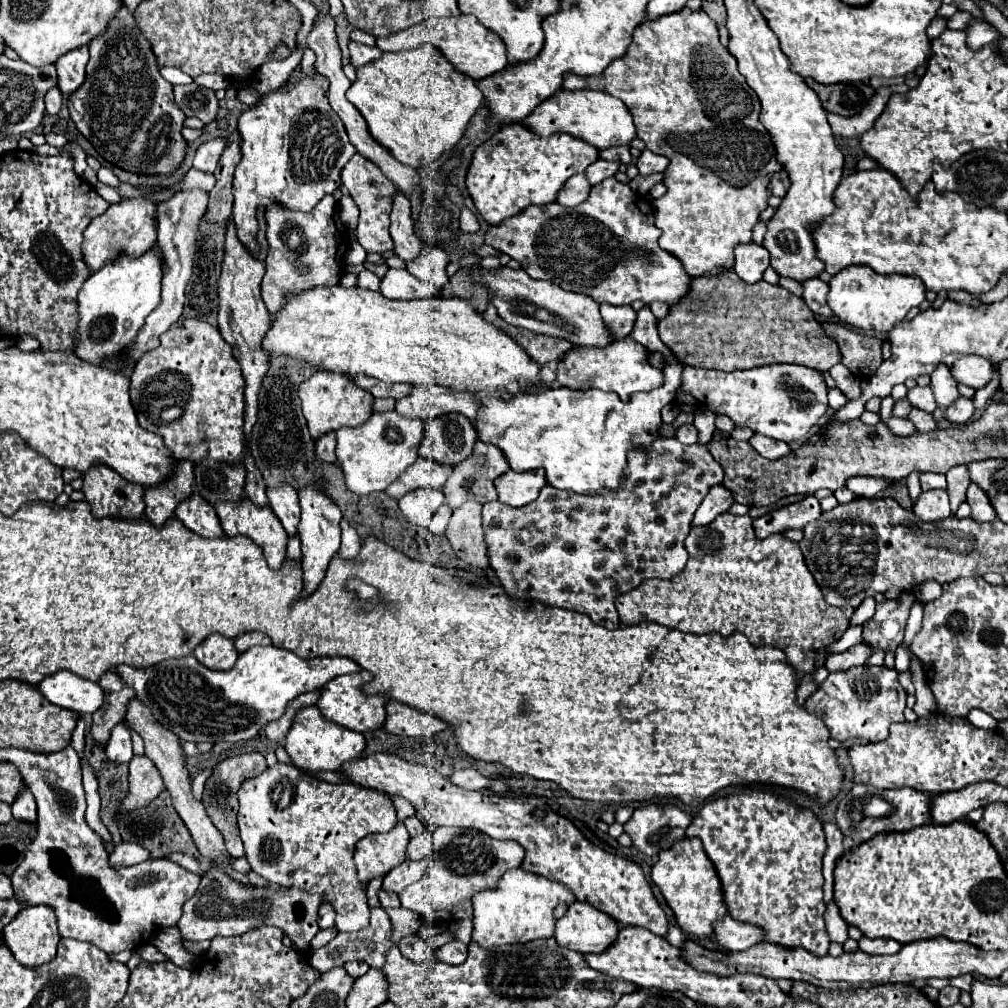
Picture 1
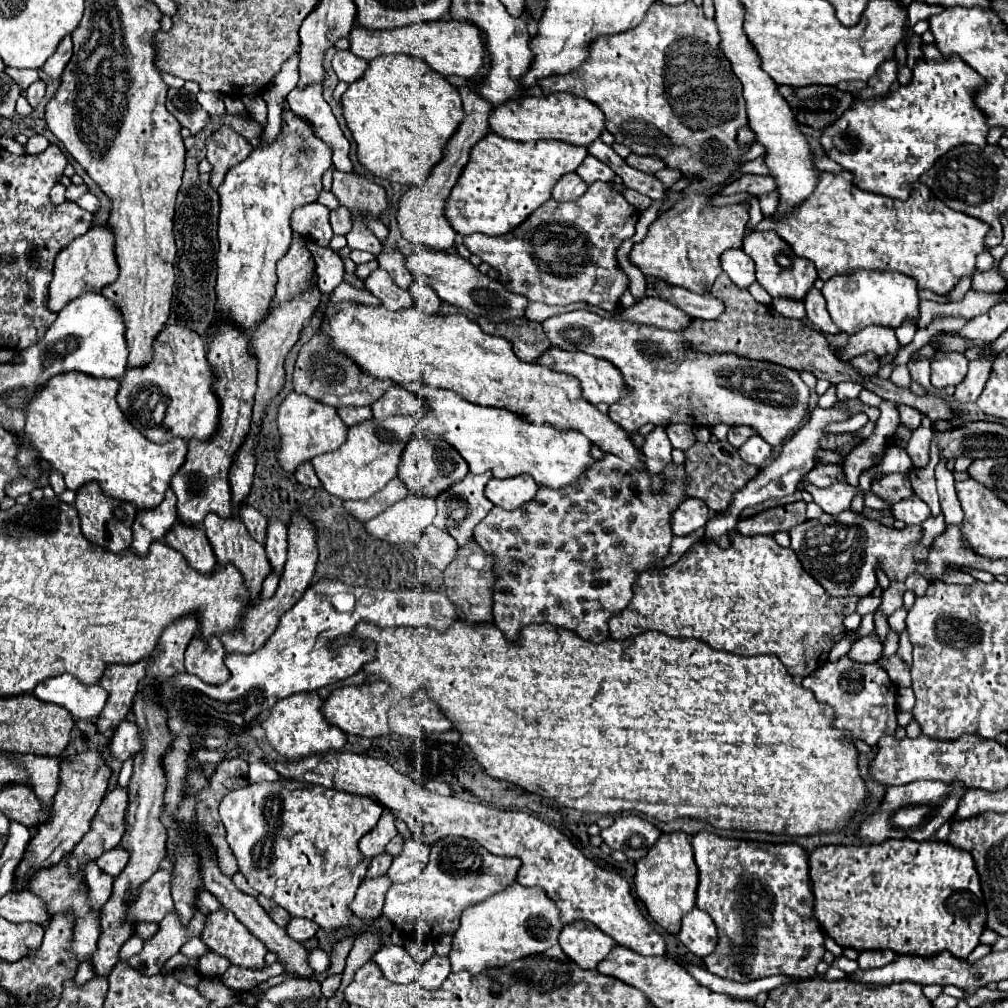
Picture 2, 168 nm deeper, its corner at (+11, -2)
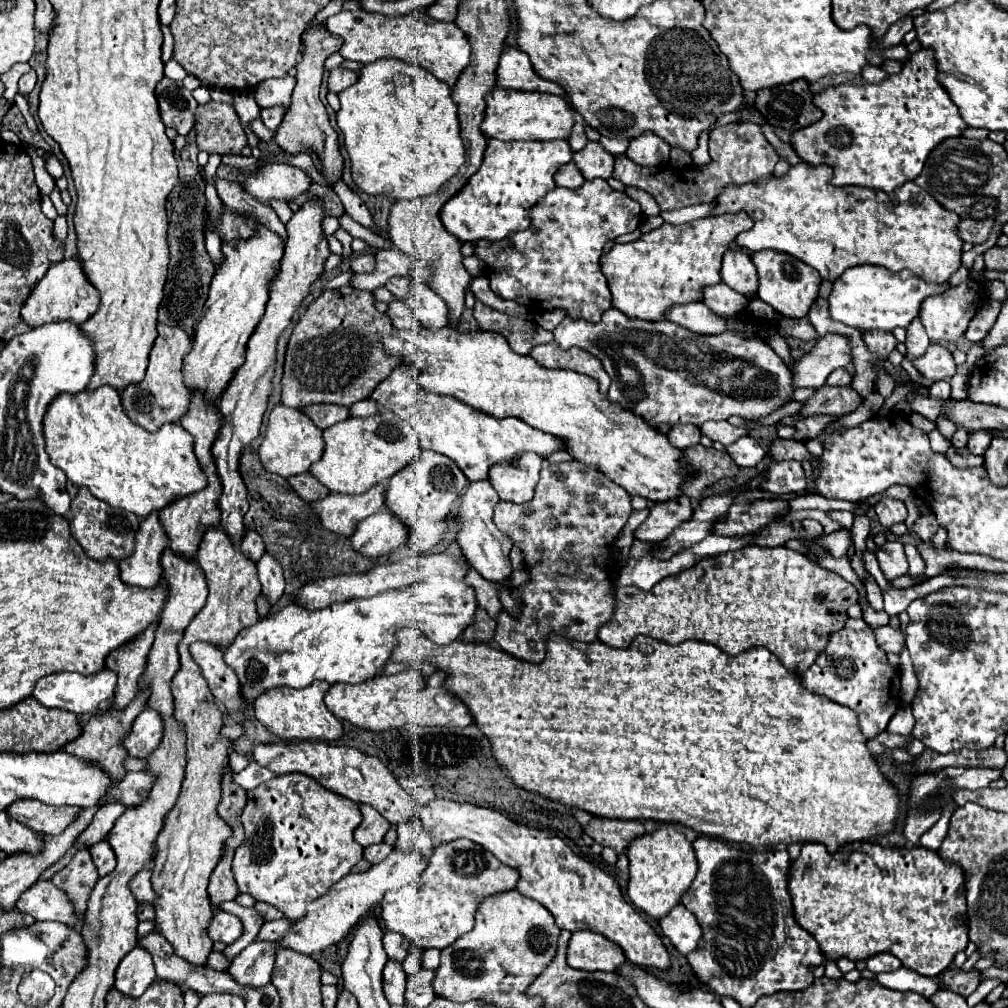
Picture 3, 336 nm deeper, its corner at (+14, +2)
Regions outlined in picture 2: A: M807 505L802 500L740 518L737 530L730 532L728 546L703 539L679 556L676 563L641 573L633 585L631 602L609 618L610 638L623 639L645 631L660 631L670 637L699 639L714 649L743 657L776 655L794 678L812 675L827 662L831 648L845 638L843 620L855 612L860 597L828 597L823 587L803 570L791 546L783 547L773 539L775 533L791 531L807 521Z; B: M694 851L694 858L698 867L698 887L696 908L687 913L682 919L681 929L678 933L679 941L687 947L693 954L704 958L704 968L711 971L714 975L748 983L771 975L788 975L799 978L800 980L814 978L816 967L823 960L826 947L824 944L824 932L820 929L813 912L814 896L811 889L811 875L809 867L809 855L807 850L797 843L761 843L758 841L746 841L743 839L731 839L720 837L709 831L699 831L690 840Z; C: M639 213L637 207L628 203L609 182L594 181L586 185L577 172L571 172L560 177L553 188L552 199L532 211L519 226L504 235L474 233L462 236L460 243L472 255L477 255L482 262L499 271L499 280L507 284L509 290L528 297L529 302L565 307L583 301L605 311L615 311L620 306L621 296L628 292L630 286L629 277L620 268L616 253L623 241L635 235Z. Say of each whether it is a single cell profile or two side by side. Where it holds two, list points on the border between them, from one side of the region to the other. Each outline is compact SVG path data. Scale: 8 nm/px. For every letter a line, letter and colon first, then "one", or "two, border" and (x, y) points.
A: two, border (737, 529), (745, 536), (755, 536), (758, 534), (772, 536)
B: two, border (696, 908), (700, 908), (710, 916), (716, 926), (718, 936), (714, 950), (703, 957)
C: two, border (588, 185), (575, 200), (561, 202), (552, 199)

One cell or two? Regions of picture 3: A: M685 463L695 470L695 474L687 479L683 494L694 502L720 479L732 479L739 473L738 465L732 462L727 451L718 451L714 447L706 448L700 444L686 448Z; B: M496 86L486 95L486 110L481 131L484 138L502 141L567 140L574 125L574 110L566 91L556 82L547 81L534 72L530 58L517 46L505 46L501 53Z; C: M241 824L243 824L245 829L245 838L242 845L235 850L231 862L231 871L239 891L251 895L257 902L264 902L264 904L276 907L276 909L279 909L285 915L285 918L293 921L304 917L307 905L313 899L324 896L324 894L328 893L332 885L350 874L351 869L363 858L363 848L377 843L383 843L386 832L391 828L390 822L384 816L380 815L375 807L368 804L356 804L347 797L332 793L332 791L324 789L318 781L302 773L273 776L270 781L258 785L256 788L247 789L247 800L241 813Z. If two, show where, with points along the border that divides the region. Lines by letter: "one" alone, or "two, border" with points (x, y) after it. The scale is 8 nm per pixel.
A: one
B: two, border (496, 86), (550, 92), (558, 94), (567, 101)
C: two, border (359, 804), (358, 808), (361, 819), (355, 827), (352, 836), (363, 847)

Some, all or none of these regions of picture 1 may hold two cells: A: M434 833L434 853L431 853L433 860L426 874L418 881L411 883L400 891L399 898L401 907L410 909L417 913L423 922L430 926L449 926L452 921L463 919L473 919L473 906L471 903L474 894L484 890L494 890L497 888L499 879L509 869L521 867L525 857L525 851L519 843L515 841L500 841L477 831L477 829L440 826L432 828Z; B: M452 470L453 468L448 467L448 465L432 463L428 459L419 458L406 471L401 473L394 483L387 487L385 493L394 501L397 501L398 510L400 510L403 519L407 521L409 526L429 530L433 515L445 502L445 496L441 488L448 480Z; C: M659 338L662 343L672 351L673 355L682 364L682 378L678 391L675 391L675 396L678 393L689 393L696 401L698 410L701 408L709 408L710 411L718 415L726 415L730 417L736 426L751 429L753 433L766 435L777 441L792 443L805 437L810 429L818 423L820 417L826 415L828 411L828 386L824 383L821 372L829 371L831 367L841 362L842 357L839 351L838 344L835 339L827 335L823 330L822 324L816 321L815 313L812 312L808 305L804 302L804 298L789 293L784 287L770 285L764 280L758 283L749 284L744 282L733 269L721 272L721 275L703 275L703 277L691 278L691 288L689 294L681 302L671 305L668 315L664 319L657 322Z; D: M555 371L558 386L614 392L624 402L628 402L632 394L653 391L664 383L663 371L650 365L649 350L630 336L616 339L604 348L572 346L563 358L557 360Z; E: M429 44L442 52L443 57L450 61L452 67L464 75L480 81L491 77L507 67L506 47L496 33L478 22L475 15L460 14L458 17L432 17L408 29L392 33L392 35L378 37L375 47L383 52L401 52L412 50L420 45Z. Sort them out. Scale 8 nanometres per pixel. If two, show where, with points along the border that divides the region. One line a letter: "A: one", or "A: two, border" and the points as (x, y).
A: one
B: two, border (440, 490), (428, 487), (415, 488), (406, 492), (397, 501)
C: two, border (679, 360), (696, 367), (700, 366), (726, 371), (762, 364), (794, 363), (820, 372)
D: one
E: one

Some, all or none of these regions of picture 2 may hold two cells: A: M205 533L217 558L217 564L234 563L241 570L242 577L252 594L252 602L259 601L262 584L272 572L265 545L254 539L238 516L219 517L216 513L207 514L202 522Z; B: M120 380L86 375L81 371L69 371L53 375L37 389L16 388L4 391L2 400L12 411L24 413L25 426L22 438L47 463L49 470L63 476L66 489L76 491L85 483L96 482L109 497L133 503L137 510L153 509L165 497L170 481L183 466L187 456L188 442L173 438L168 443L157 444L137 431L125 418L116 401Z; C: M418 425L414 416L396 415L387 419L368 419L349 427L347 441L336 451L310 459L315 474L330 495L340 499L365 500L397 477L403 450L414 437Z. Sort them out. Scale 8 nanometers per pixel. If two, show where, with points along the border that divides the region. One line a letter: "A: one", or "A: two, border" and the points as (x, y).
A: one
B: one
C: one

